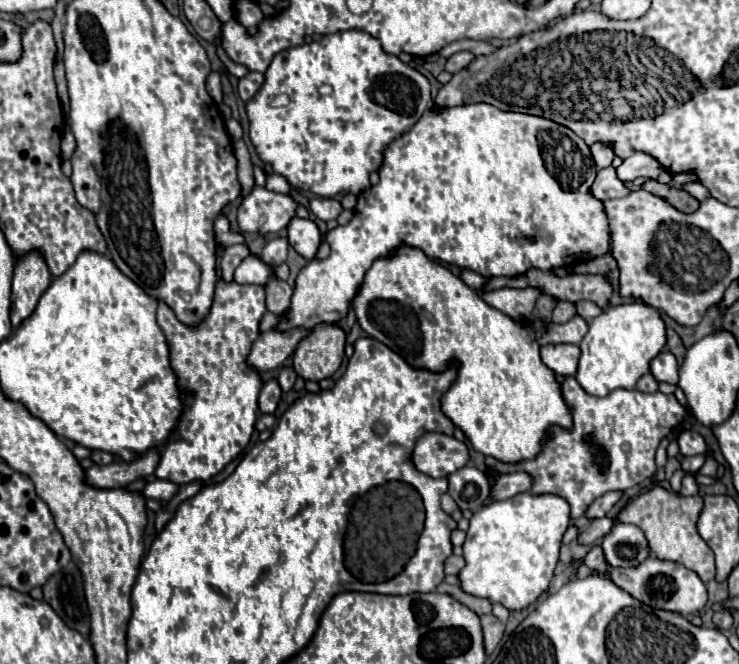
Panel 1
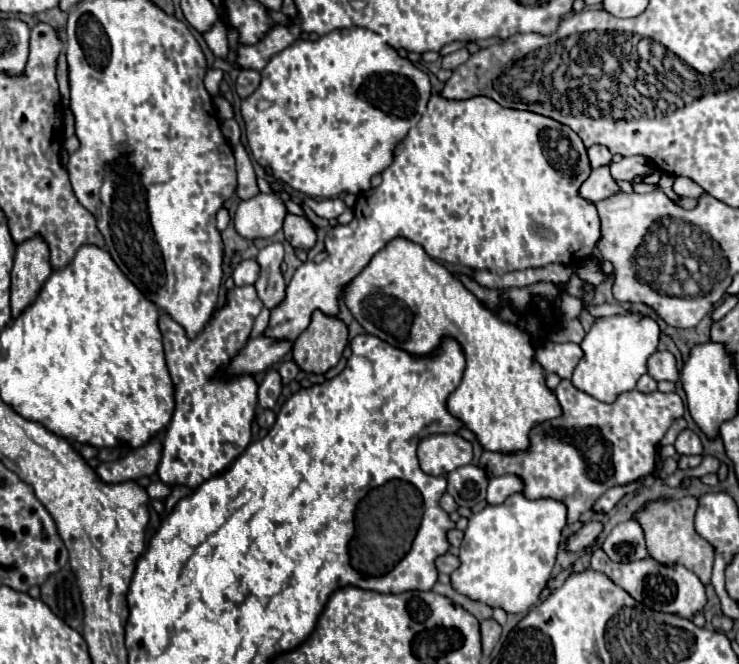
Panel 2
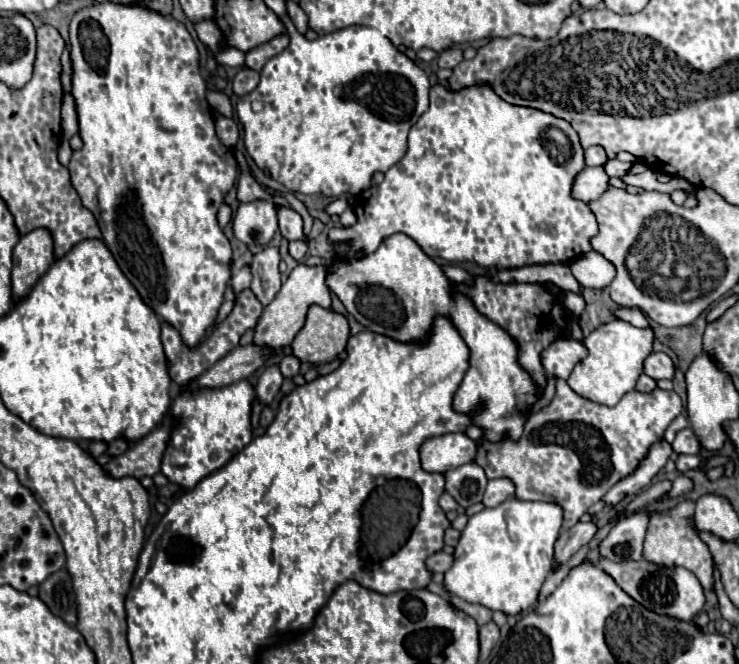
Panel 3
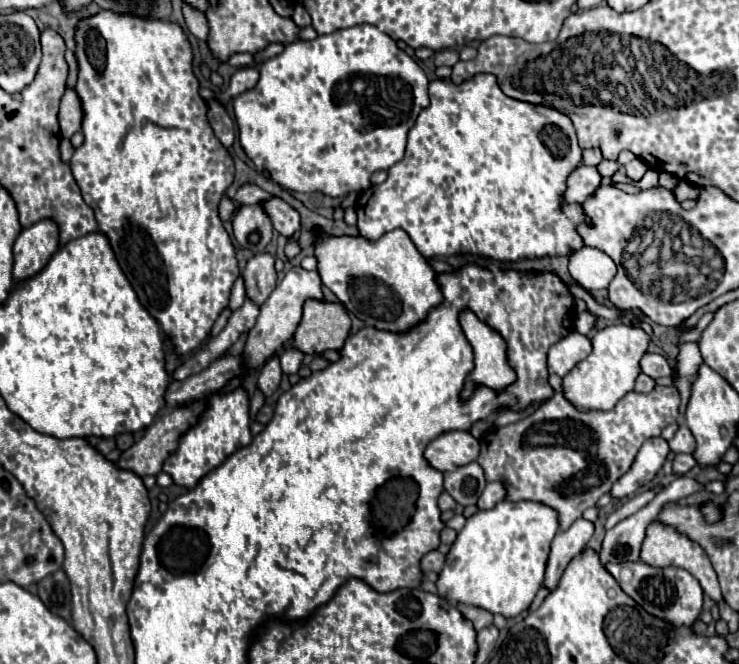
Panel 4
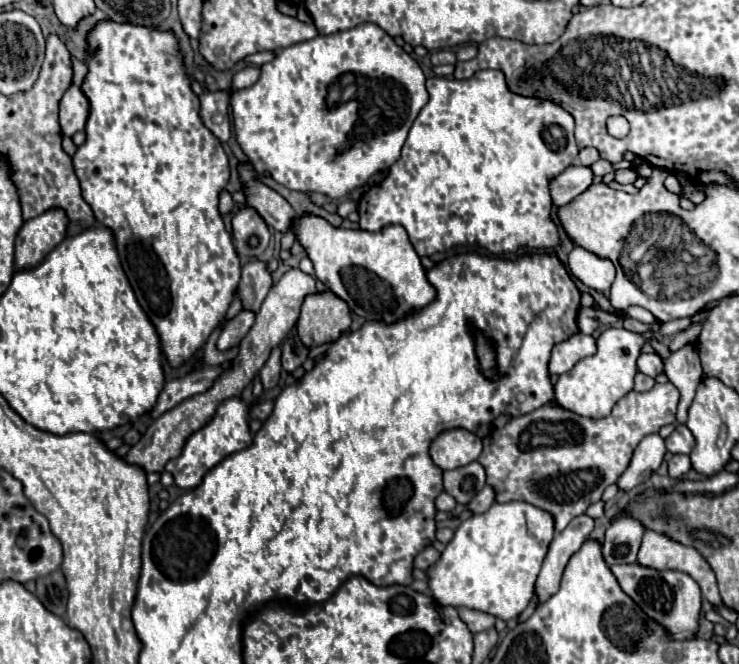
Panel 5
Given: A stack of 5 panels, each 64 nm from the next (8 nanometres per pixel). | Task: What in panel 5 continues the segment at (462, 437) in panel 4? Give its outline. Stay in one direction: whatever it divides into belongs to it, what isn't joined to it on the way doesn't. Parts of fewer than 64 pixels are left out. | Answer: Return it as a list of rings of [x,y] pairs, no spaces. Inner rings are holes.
[[[468,430],[442,432],[430,446],[430,456],[442,470],[454,470],[474,462],[482,452],[482,440]]]

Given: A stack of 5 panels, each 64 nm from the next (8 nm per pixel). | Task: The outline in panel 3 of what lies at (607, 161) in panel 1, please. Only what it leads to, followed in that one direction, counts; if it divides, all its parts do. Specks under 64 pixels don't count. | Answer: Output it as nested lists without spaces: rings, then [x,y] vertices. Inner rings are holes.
[[[592,146],[592,148],[588,148],[588,150],[584,152],[584,158],[586,158],[586,166],[604,166],[604,162],[608,160],[602,146]]]

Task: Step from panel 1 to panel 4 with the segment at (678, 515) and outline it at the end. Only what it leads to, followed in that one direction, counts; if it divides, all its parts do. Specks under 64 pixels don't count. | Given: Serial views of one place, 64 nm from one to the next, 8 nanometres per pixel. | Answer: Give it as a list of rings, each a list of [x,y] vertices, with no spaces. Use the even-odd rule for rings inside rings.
[[[652,522],[648,526],[646,538],[644,538],[644,544],[642,544],[642,552],[640,552],[640,560],[650,564],[650,566],[656,566],[656,568],[666,568],[666,566],[684,568],[684,570],[688,570],[700,582],[700,586],[702,586],[706,596],[710,596],[714,602],[722,600],[716,572],[714,572],[708,556],[704,554],[704,550],[700,546],[696,546],[696,542],[684,538],[684,534],[676,534],[676,530],[672,530],[670,526],[664,526],[660,522]]]

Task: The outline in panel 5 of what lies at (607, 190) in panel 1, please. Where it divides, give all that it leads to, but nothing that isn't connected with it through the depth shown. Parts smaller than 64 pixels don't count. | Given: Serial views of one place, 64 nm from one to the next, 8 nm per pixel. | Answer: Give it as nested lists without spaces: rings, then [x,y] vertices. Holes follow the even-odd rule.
[[[568,166],[562,174],[554,176],[548,186],[550,186],[550,196],[554,206],[564,206],[576,194],[582,194],[588,186],[592,184],[592,170],[586,166]]]

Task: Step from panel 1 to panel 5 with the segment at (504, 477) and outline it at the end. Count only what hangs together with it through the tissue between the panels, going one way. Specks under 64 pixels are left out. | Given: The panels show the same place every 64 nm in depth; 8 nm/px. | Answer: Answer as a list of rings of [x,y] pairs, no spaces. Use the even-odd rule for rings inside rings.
[[[484,486],[484,490],[480,490],[480,494],[476,494],[476,496],[474,496],[466,506],[462,506],[462,508],[470,510],[470,512],[474,512],[474,514],[482,514],[482,512],[486,512],[492,504],[494,504],[494,490],[492,490],[490,486]]]

